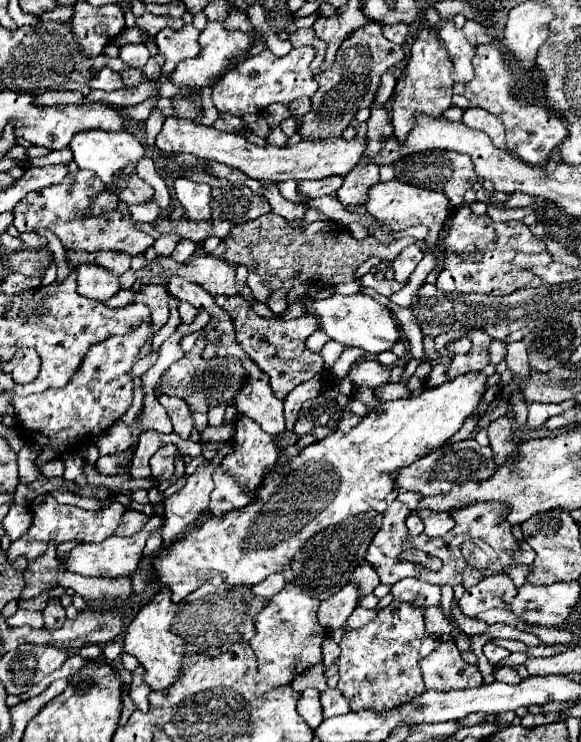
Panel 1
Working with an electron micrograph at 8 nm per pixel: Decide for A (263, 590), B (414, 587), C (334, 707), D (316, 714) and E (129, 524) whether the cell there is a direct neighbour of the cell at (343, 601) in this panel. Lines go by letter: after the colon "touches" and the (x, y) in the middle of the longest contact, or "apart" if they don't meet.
A: apart
B: apart
C: apart
D: apart
E: apart

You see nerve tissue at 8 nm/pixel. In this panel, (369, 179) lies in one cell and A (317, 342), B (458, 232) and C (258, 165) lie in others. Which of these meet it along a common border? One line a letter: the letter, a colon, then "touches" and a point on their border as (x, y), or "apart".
A: apart
B: apart
C: touches (352, 169)

